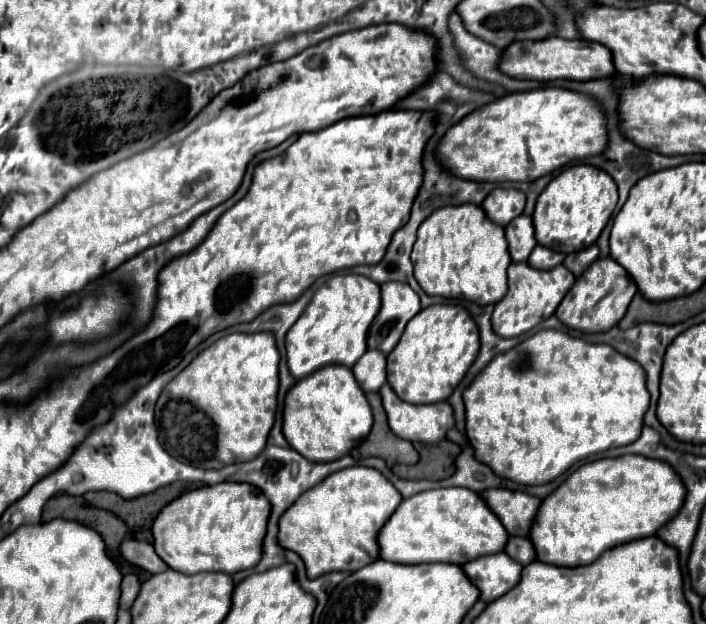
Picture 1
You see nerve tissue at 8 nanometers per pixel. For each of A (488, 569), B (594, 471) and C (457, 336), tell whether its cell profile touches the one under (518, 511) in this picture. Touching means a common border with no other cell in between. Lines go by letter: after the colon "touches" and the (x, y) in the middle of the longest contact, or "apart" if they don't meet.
A: apart
B: touches (535, 518)
C: apart

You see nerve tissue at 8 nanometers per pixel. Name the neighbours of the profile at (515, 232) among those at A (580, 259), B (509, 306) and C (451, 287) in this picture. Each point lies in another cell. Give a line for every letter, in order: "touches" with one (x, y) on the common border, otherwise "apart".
A: apart
B: touches (519, 262)
C: touches (507, 245)

